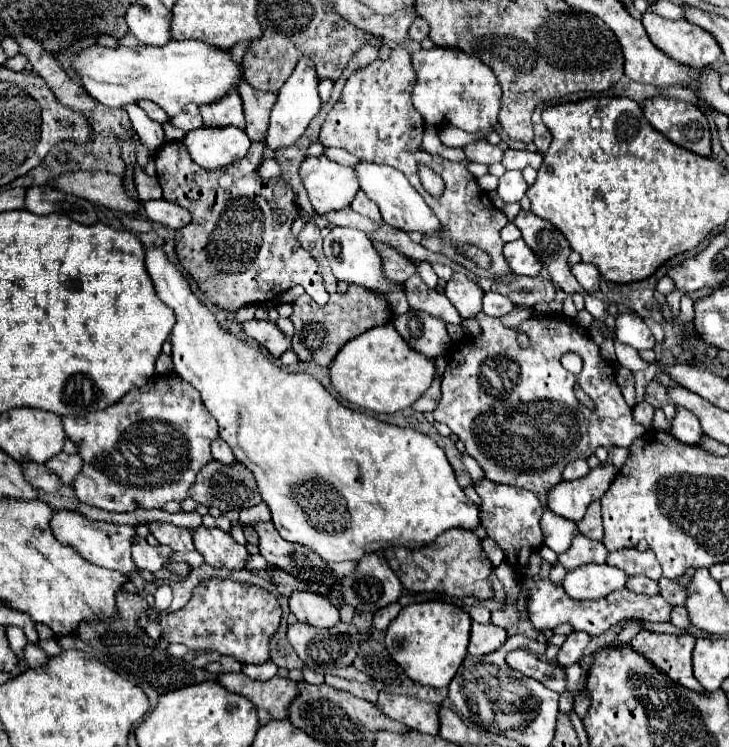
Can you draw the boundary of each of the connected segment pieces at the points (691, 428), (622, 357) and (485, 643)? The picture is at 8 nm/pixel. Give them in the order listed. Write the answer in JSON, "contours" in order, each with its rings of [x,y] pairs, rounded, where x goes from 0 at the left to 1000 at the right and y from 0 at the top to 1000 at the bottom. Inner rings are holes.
{"contours":[[[[930,546],[922,562],[922,584],[938,594],[955,594],[966,584],[957,560],[938,546]]],[[[846,455],[842,458],[845,485],[849,490],[857,491],[866,498],[886,495],[892,485],[883,483],[875,474],[875,470]]],[[[647,833],[642,876],[647,876],[647,878],[672,876],[680,867],[691,865],[691,859],[694,859],[694,843],[691,841],[683,841],[678,835],[656,835],[656,833]]]]}

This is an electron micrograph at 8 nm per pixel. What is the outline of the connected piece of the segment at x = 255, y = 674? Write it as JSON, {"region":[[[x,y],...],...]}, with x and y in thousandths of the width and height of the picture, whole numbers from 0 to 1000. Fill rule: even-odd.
{"region":[[[368,884],[365,889],[359,889],[359,892],[348,892],[348,889],[337,889],[335,894],[332,894],[332,900],[340,905],[340,908],[346,908],[346,910],[370,910],[370,908],[376,908],[379,905],[379,900],[381,900],[381,892],[373,886],[373,884]]]}

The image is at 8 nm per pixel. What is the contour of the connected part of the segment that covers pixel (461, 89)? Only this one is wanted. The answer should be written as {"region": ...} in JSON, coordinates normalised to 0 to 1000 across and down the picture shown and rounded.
{"region":[[[595,62],[590,67],[568,70],[565,86],[573,99],[565,137],[587,169],[620,166],[650,179],[653,174],[675,174],[683,166],[689,118],[675,91],[658,78],[626,64]]]}

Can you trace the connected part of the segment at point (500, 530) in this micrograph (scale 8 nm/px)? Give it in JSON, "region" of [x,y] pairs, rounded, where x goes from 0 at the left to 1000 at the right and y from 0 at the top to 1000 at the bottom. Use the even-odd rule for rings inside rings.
{"region":[[[672,643],[656,645],[653,659],[661,667],[658,699],[669,707],[669,718],[686,728],[686,734],[691,736],[694,752],[711,768],[719,768],[727,742],[735,739],[743,731],[743,723],[746,723],[743,710],[741,710],[741,691],[746,685],[743,675],[724,656],[713,656],[713,653],[694,651],[694,648],[678,648]]]}

